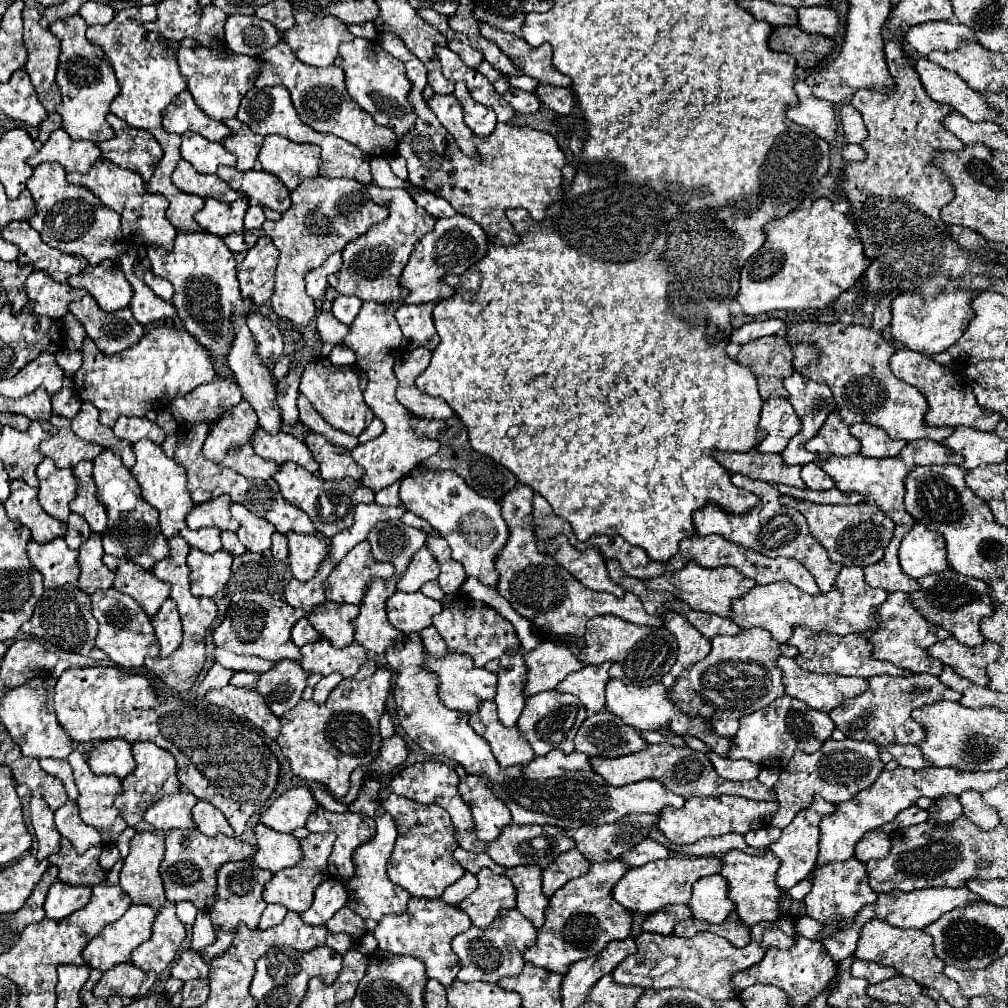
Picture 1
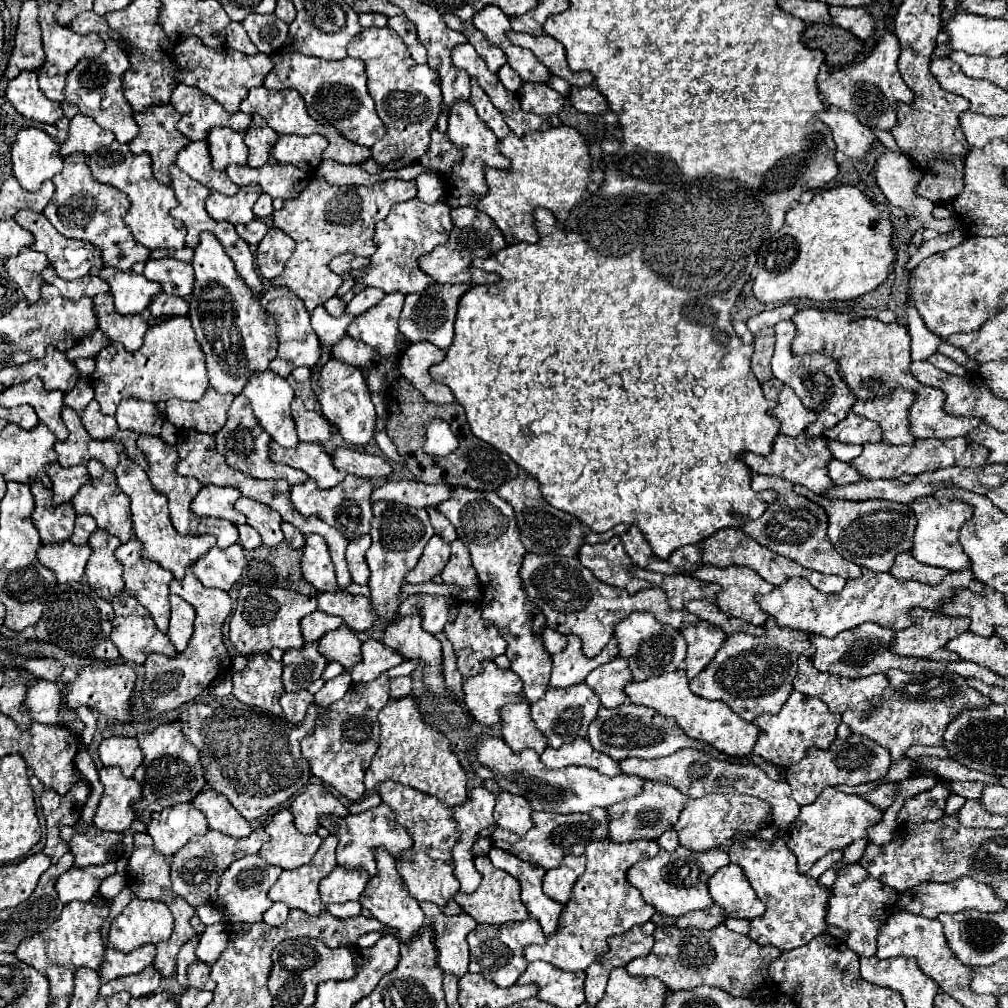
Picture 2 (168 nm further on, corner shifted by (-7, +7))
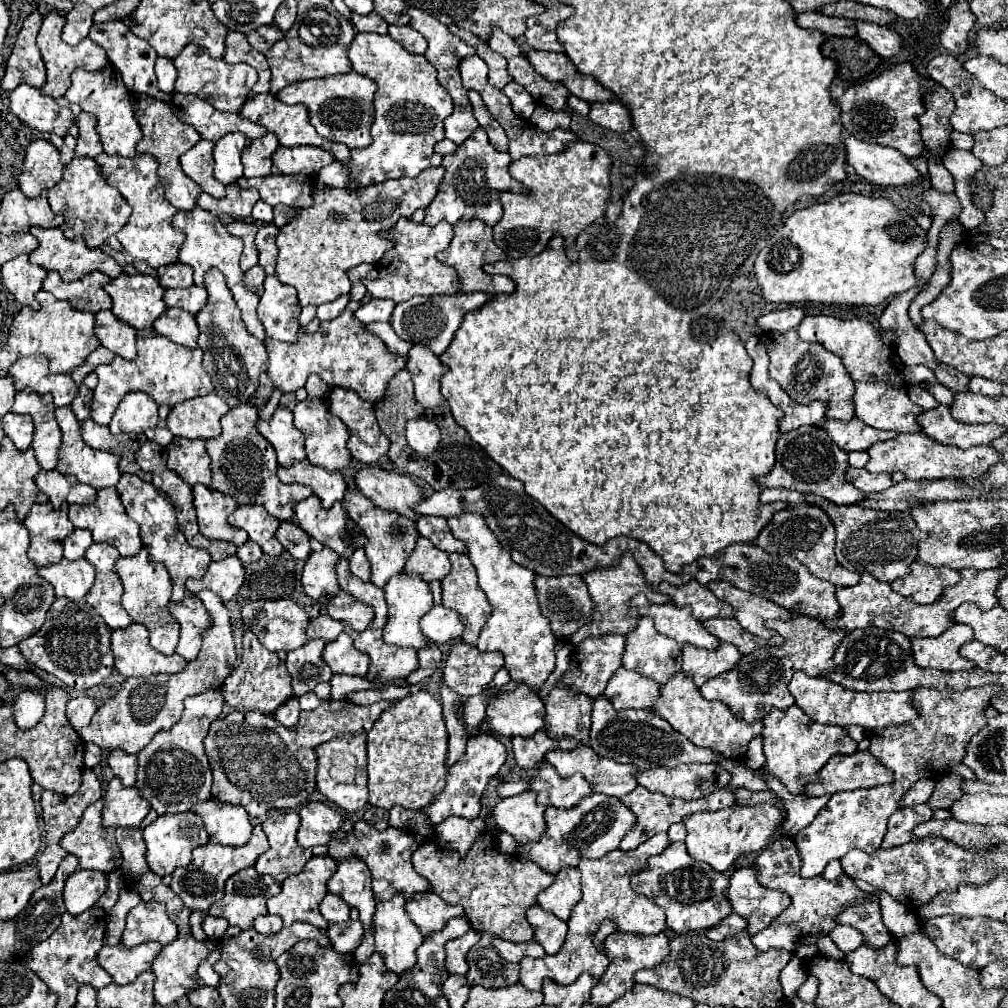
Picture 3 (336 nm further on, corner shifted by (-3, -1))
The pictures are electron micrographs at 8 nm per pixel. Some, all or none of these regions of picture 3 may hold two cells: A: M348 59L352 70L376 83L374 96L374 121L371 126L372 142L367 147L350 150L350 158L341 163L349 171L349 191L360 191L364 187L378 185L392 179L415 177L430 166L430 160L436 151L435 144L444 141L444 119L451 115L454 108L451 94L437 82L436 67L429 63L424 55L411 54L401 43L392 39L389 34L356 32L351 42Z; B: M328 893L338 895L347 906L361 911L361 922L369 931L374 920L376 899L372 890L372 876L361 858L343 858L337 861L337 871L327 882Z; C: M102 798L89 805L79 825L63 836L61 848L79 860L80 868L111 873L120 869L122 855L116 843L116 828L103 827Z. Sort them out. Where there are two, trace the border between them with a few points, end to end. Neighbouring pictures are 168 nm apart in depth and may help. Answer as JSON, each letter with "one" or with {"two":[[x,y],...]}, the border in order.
{"A":"one","B":"one","C":"one"}

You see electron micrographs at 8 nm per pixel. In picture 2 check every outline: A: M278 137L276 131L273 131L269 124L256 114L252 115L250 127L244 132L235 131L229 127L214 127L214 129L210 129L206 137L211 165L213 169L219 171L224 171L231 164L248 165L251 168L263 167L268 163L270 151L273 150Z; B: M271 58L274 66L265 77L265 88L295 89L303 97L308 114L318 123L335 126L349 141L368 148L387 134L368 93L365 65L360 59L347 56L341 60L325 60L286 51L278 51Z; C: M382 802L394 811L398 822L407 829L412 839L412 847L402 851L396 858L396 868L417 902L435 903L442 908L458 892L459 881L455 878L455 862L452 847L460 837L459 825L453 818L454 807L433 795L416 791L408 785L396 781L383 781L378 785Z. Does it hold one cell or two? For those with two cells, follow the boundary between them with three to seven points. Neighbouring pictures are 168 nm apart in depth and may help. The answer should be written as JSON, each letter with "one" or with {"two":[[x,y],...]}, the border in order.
{"A":{"two":[[244,132],[243,141],[247,149],[246,164]]},"B":"one","C":"one"}

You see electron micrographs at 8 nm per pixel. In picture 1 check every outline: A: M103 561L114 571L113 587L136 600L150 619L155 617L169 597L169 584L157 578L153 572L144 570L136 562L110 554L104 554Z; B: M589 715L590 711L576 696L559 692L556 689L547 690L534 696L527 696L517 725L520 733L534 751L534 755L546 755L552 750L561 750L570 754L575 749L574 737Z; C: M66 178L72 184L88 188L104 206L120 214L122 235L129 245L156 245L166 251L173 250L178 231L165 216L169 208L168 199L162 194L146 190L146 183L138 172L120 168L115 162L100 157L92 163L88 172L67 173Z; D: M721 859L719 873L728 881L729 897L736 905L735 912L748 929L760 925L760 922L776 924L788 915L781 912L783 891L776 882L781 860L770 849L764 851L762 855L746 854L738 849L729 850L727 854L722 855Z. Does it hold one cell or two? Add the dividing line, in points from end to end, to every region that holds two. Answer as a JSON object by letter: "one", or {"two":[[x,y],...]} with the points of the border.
{"A":"one","B":"one","C":"one","D":"one"}

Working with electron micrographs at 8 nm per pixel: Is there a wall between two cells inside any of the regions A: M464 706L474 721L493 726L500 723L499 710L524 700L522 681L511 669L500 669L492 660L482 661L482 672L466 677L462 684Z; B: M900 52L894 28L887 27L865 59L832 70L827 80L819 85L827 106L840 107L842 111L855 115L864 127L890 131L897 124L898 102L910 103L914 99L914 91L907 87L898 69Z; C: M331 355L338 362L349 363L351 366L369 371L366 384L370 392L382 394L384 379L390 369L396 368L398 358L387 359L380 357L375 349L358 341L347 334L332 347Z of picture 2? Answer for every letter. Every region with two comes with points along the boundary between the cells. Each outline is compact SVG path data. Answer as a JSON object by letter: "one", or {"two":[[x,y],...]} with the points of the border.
{"A":"one","B":"one","C":"one"}

